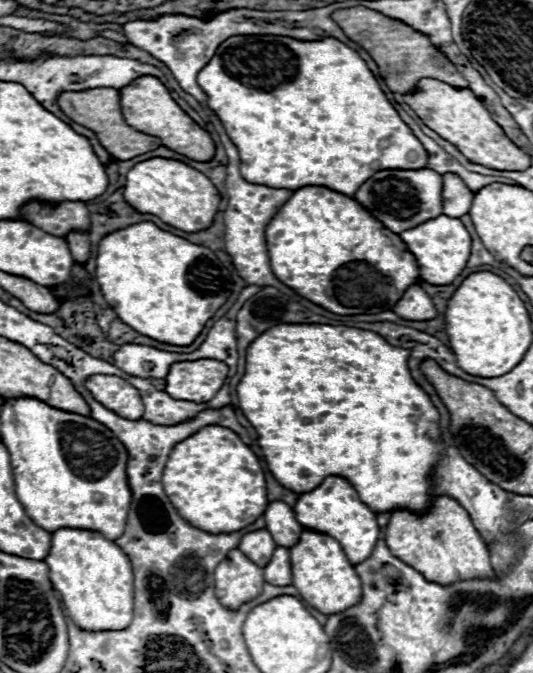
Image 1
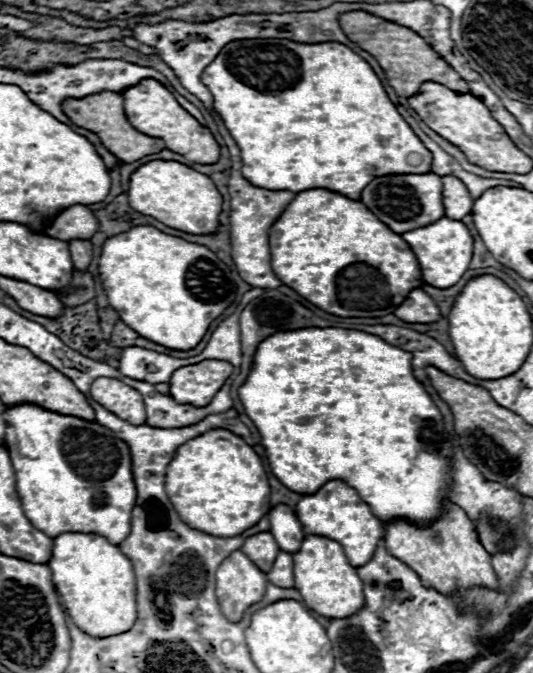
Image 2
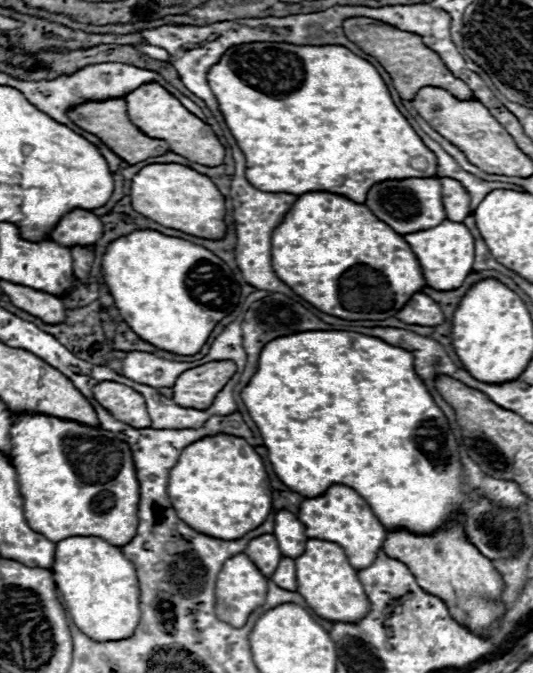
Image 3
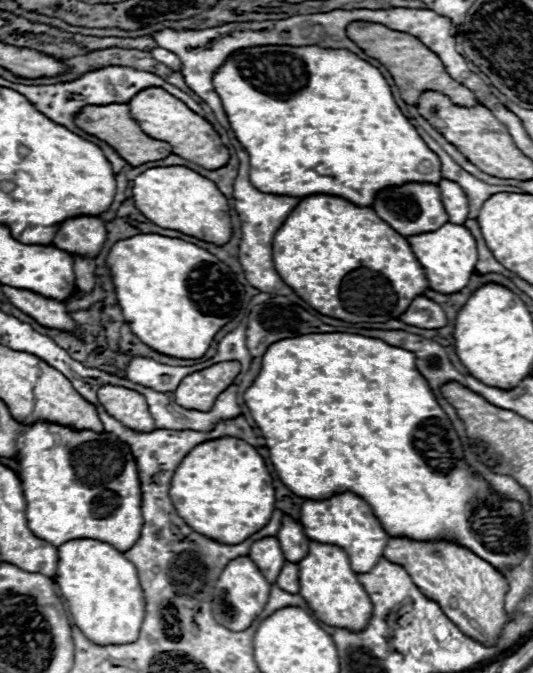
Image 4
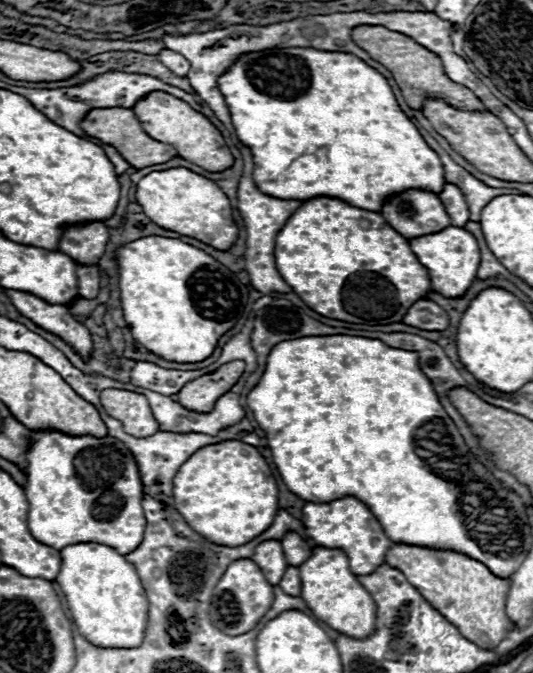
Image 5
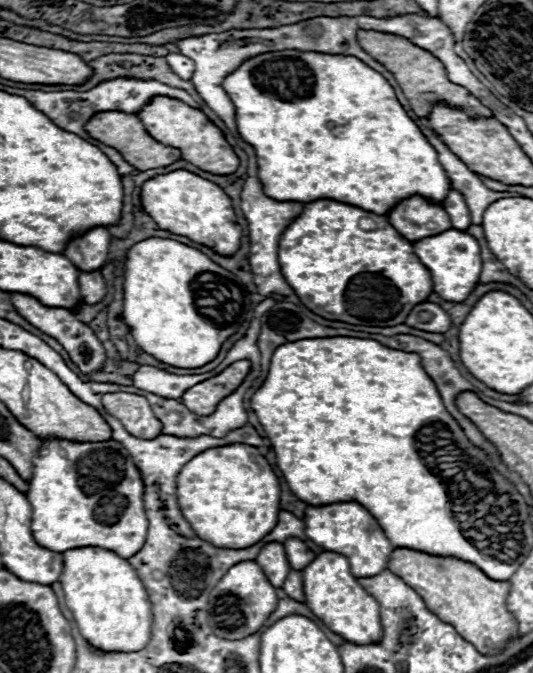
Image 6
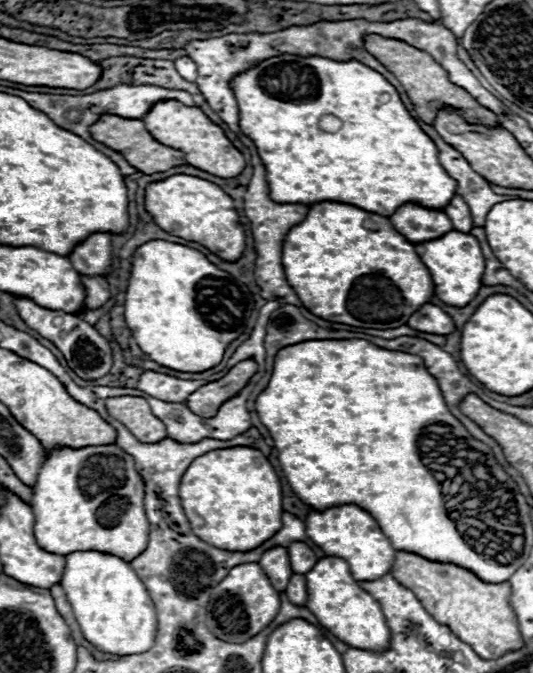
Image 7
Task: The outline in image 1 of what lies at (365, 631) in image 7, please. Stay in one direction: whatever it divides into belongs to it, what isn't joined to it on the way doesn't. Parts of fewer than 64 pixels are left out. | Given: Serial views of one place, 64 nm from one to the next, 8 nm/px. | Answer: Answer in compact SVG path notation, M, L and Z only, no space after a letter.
M304 530L300 534L300 542L290 548L292 562L292 584L298 588L300 596L322 614L340 614L350 606L356 606L362 598L362 582L348 562L338 540L318 534L312 530Z

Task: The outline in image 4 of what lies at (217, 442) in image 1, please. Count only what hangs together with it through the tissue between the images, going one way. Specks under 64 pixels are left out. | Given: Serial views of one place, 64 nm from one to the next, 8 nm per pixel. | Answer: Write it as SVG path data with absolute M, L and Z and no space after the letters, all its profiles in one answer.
M218 438L218 440L198 444L180 462L180 466L172 476L172 486L170 486L170 498L174 502L176 512L184 518L184 522L190 528L206 534L206 538L216 542L244 542L246 538L262 530L272 518L272 512L276 510L274 494L276 492L272 486L272 476L266 468L264 458L256 452L254 446L238 438Z

